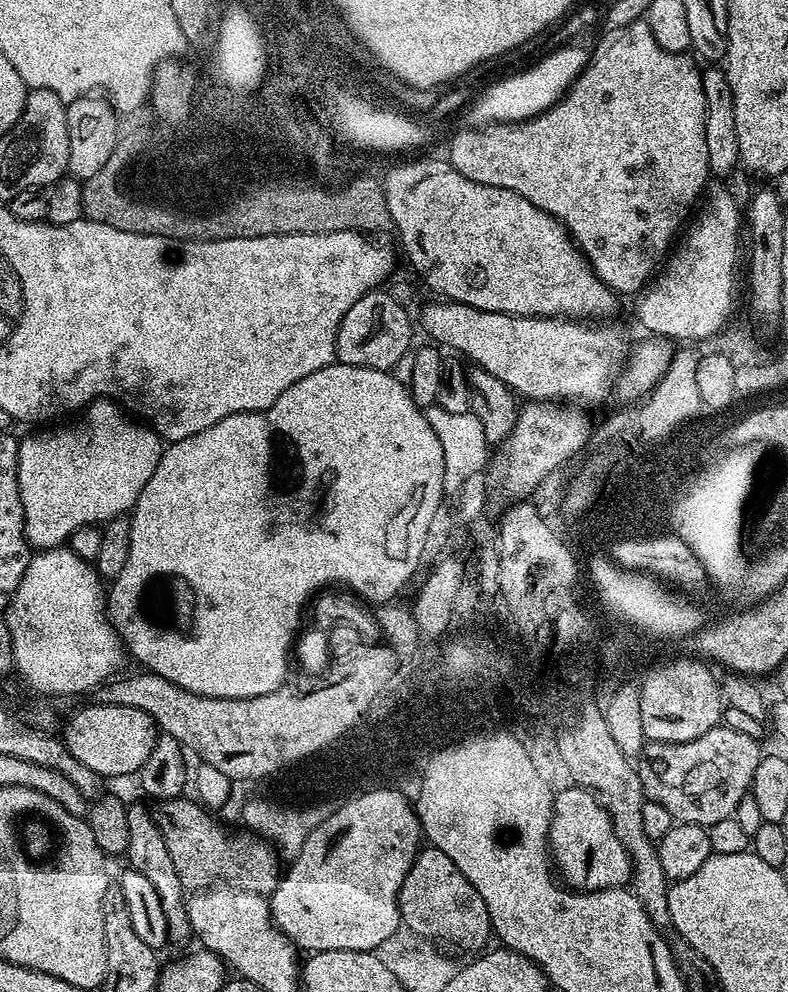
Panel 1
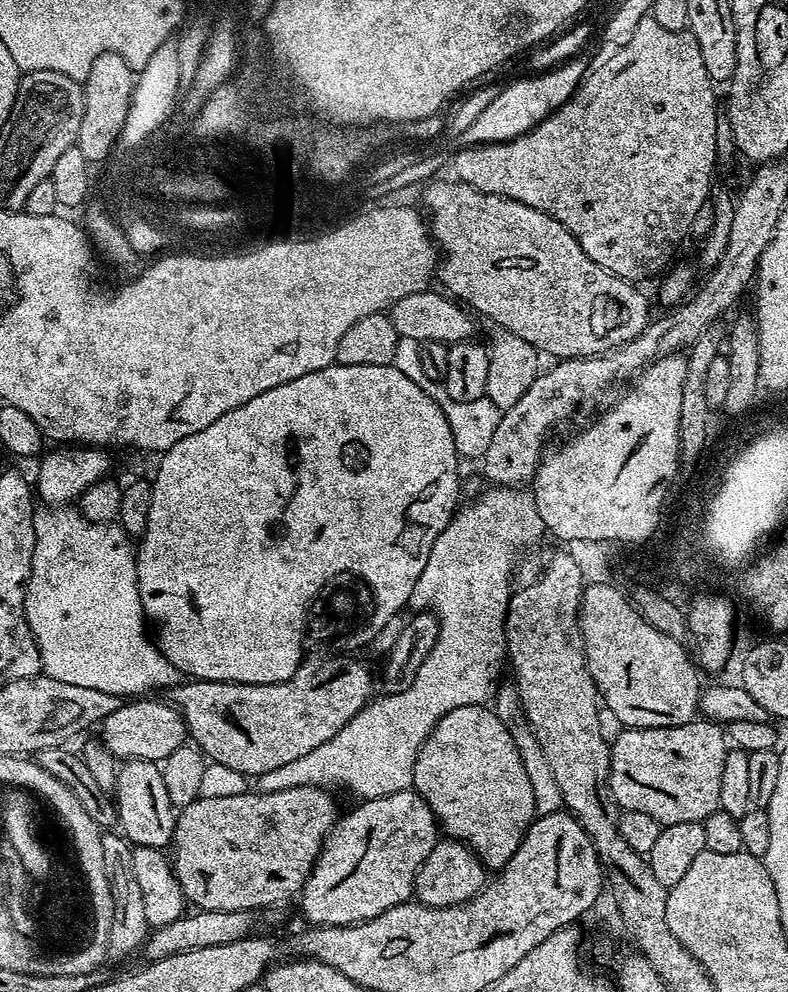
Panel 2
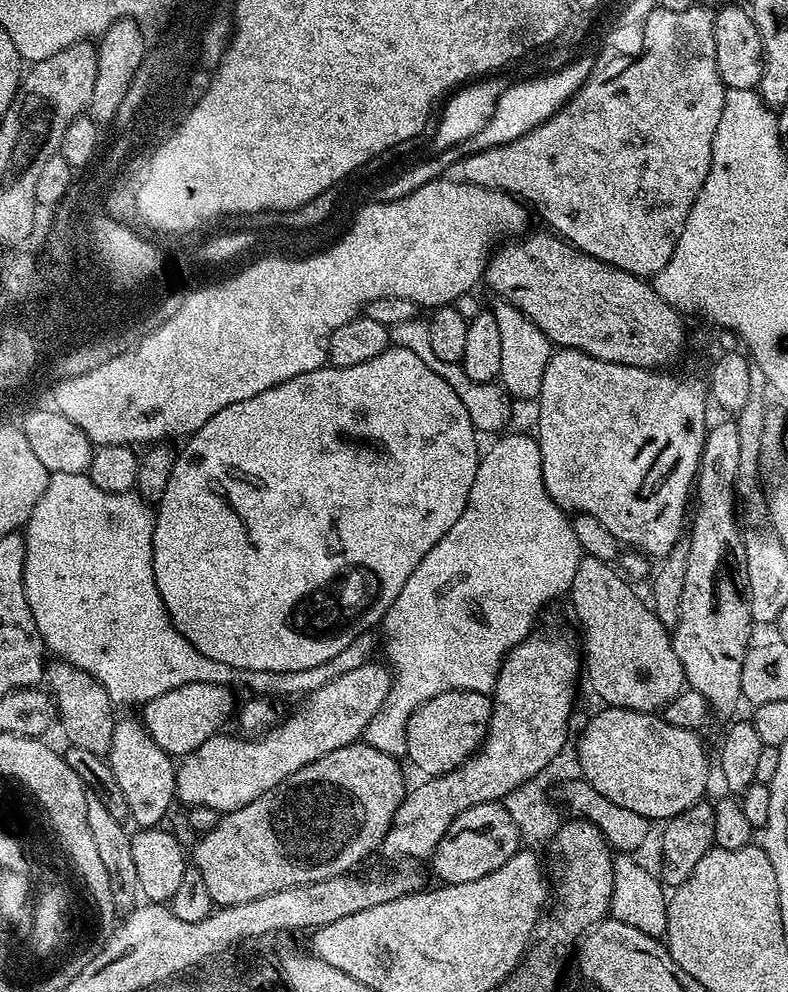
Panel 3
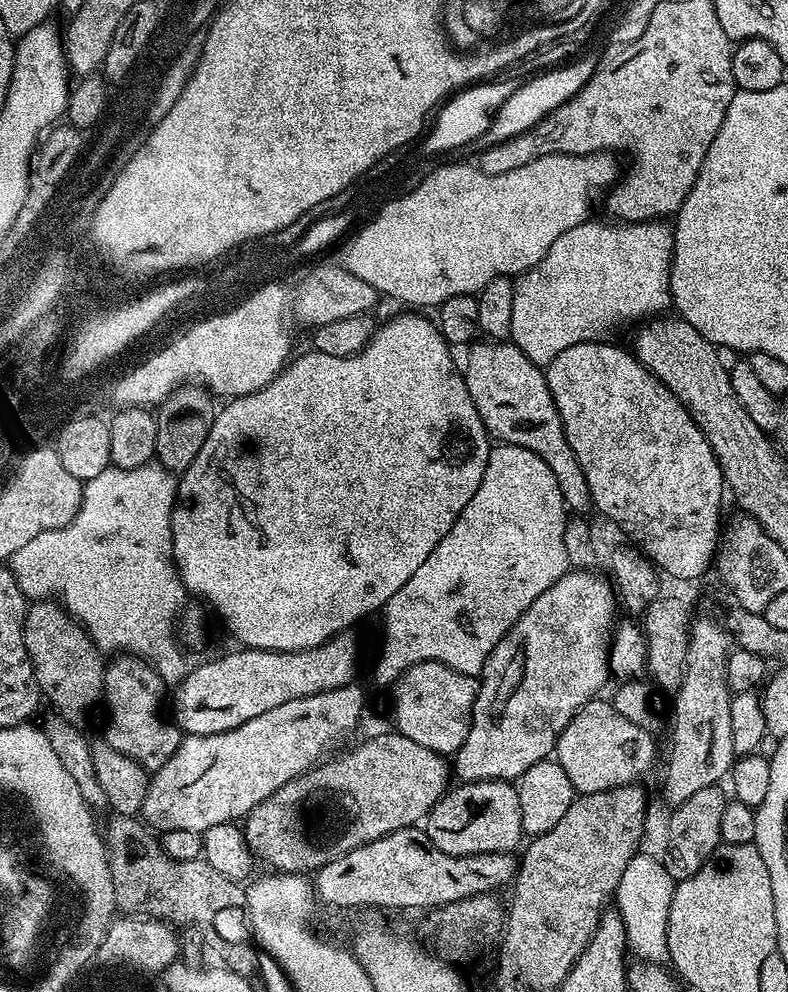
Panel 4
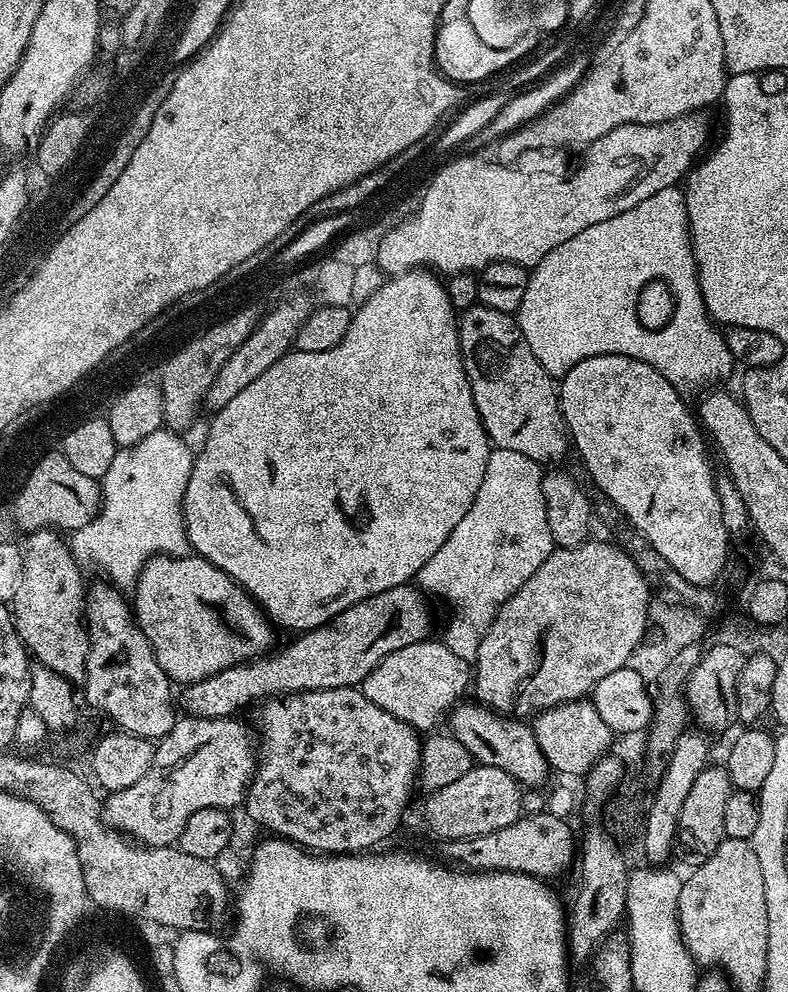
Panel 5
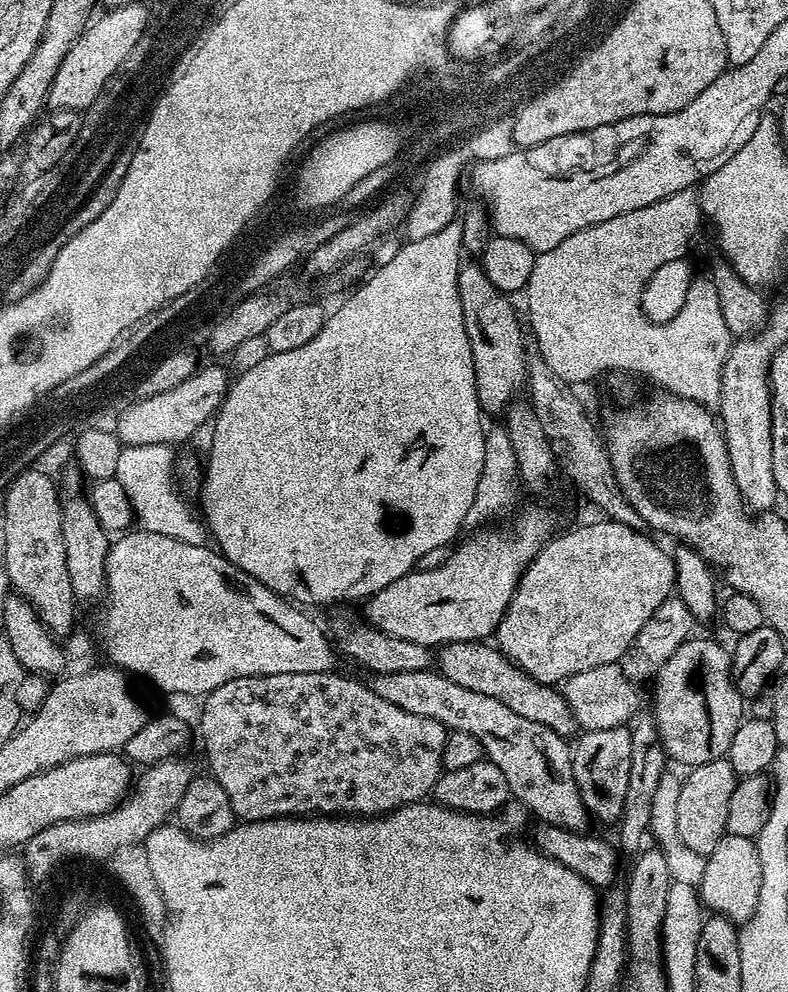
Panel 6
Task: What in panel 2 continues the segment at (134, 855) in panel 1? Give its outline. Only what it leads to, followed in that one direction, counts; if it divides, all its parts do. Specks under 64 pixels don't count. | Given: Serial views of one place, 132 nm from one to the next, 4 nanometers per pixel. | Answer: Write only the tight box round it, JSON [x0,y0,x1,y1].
[114,760,178,849]

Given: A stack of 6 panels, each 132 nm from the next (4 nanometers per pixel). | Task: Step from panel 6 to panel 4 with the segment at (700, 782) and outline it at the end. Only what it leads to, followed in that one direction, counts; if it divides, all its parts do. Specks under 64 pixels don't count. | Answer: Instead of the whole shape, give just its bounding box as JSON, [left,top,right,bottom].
[662,786,729,882]

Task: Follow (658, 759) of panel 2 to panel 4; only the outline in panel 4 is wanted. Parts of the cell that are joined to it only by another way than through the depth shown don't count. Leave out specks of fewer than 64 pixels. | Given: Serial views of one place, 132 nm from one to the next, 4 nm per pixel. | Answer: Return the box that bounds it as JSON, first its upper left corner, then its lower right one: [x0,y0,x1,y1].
[554,698,656,793]

